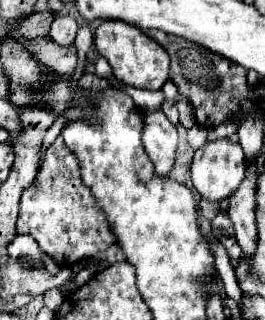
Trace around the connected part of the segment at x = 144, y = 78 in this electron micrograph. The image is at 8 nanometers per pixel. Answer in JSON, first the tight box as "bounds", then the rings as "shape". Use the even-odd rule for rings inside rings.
{"bounds":[95,20,169,90],"shape":[[[105,20],[95,30],[95,48],[97,52],[109,60],[113,74],[123,84],[147,90],[159,90],[165,80],[169,78],[169,56],[153,38],[143,34],[137,26],[119,22],[119,20]]]}

